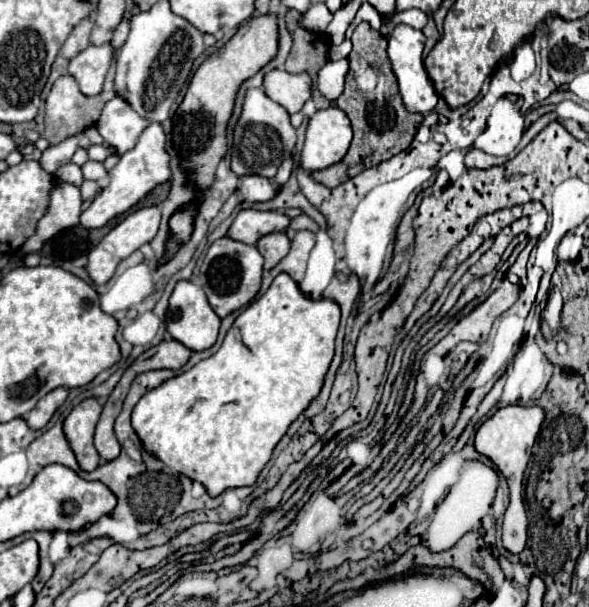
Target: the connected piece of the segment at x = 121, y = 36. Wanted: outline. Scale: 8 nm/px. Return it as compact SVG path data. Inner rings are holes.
M123 20L123 22L117 26L117 30L115 30L113 38L111 38L111 46L113 46L113 50L115 50L115 56L119 54L123 42L125 42L125 38L127 38L127 34L129 34L129 22Z

